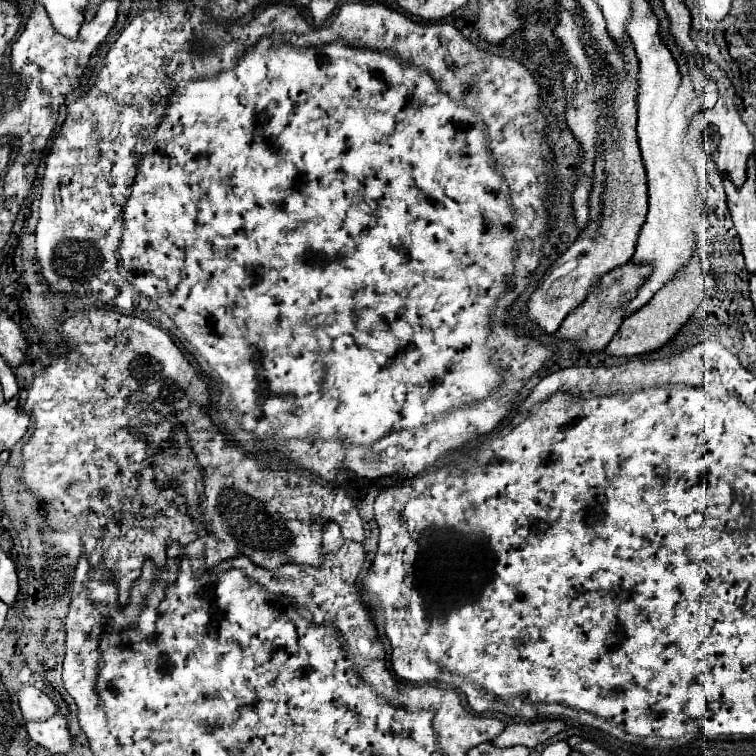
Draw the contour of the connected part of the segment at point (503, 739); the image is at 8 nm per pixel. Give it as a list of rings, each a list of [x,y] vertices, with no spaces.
[[[540,720],[540,722],[512,722],[504,728],[502,734],[498,734],[492,744],[494,746],[518,746],[524,744],[528,748],[534,748],[554,734],[564,730],[564,720]]]

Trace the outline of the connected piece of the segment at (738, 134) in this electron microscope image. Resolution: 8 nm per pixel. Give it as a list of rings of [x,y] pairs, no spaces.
[[[708,56],[702,58],[702,64],[698,66],[694,62],[694,58],[688,60],[688,68],[690,68],[690,76],[694,80],[696,86],[704,86],[708,80],[714,80],[718,84],[718,102],[714,108],[710,110],[704,110],[700,114],[700,120],[706,124],[704,128],[704,140],[706,140],[706,148],[710,150],[712,154],[712,160],[716,162],[718,170],[722,174],[728,174],[730,180],[734,182],[734,186],[742,186],[744,180],[746,180],[746,162],[748,162],[748,156],[754,152],[754,138],[752,134],[748,132],[744,120],[740,118],[738,114],[738,108],[734,104],[734,86],[730,84],[730,78],[726,76],[726,72],[722,72],[718,68],[718,64],[714,64],[714,60],[710,60]]]

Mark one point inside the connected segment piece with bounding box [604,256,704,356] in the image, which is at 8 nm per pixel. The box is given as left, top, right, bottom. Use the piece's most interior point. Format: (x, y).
(654, 325)

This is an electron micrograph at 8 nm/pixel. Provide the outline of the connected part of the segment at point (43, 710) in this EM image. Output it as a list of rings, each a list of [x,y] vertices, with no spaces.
[[[22,686],[18,700],[24,720],[48,720],[48,716],[54,716],[54,712],[58,712],[56,704],[34,686]]]

